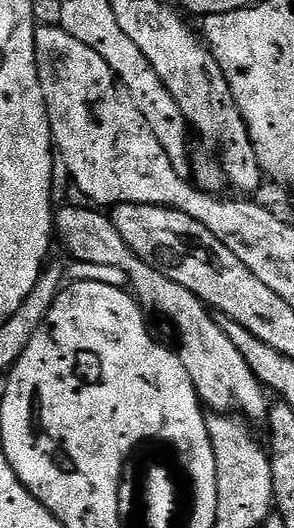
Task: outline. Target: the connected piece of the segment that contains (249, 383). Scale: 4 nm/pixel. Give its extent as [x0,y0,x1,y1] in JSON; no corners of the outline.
[53,207,269,421]

